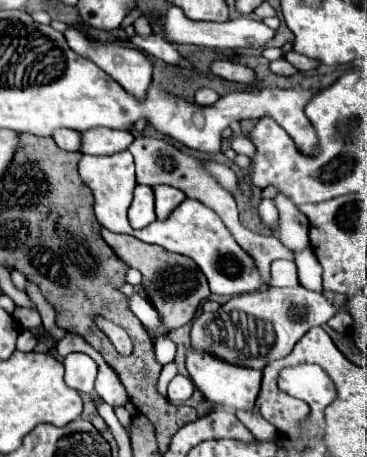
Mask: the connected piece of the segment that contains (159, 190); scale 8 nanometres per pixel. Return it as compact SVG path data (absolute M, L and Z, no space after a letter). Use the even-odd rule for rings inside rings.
M153 186L153 192L159 220L165 220L185 200L185 194L173 186Z

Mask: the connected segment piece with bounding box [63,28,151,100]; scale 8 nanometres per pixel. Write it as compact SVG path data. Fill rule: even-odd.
M67 28L63 32L69 48L73 48L73 52L81 54L83 58L89 58L93 60L101 70L105 70L117 84L121 84L129 94L133 94L133 98L137 100L145 100L145 92L149 88L149 82L151 82L151 62L149 58L141 52L141 50L135 50L135 48L127 48L119 42L109 42L109 44L103 44L103 42L97 42L97 44L91 44L87 40L87 36L83 32L79 32L77 28Z

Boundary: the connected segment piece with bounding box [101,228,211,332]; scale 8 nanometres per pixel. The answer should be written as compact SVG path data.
M107 228L101 230L101 236L129 268L137 268L141 272L141 276L143 276L141 286L147 294L147 300L157 310L165 332L171 332L171 330L185 326L193 318L193 314L197 312L201 300L209 298L211 292L207 286L207 278L191 258L167 252L161 246L145 244L133 236L127 236L127 234L109 232Z

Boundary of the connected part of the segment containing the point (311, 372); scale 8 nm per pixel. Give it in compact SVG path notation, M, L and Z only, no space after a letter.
M299 364L289 366L279 372L277 386L303 402L307 402L311 408L315 402L321 404L321 366L317 364Z

